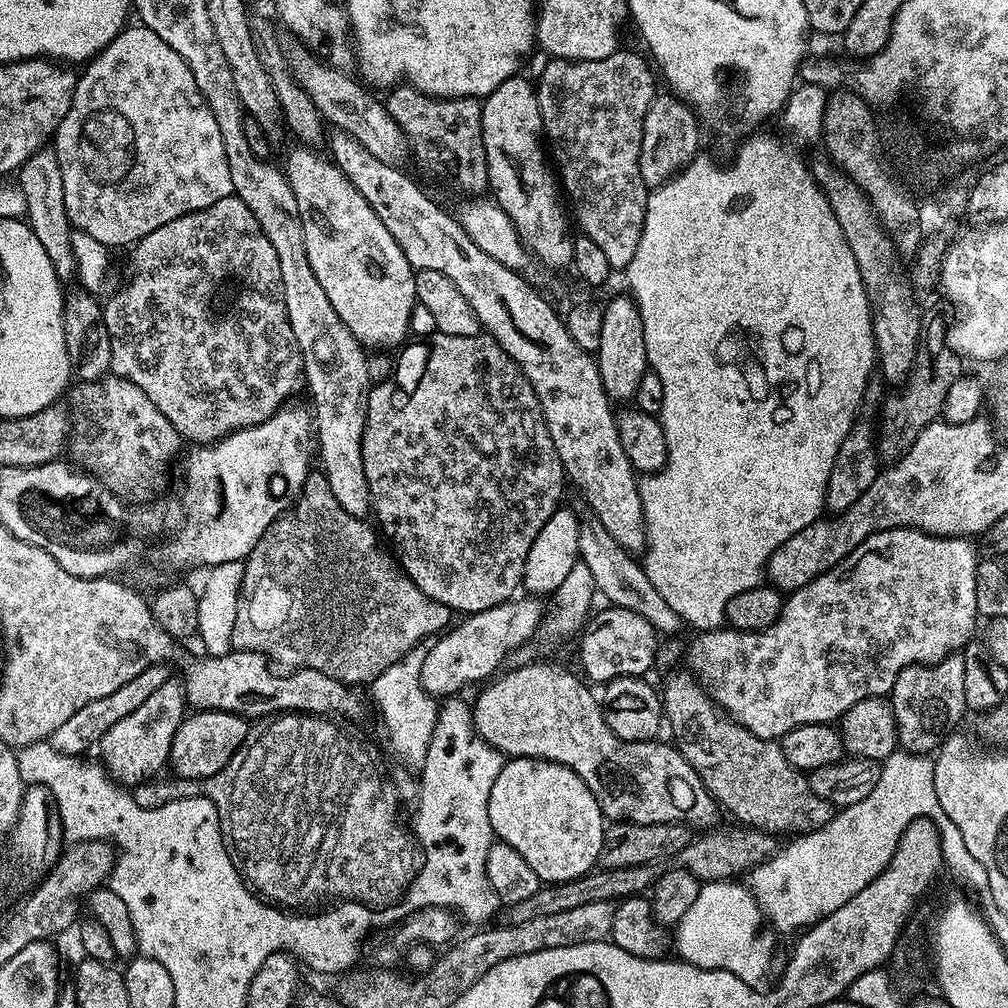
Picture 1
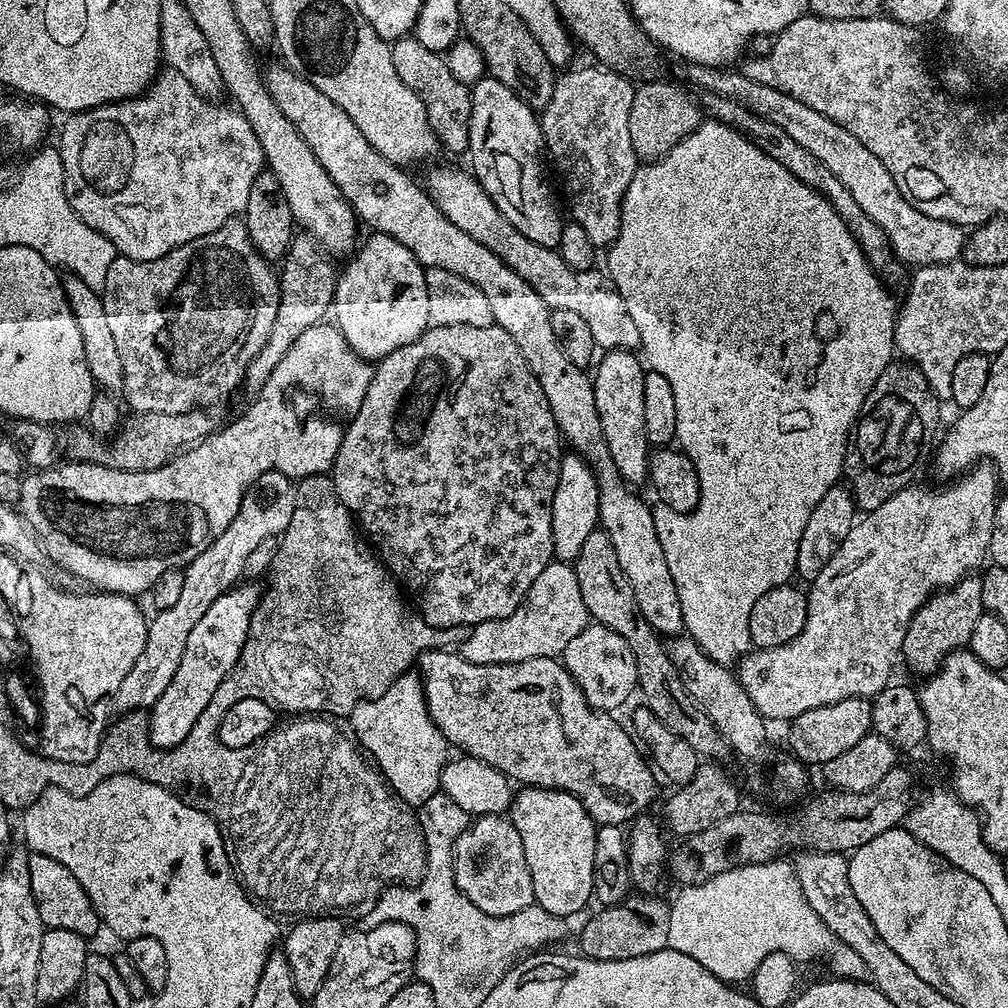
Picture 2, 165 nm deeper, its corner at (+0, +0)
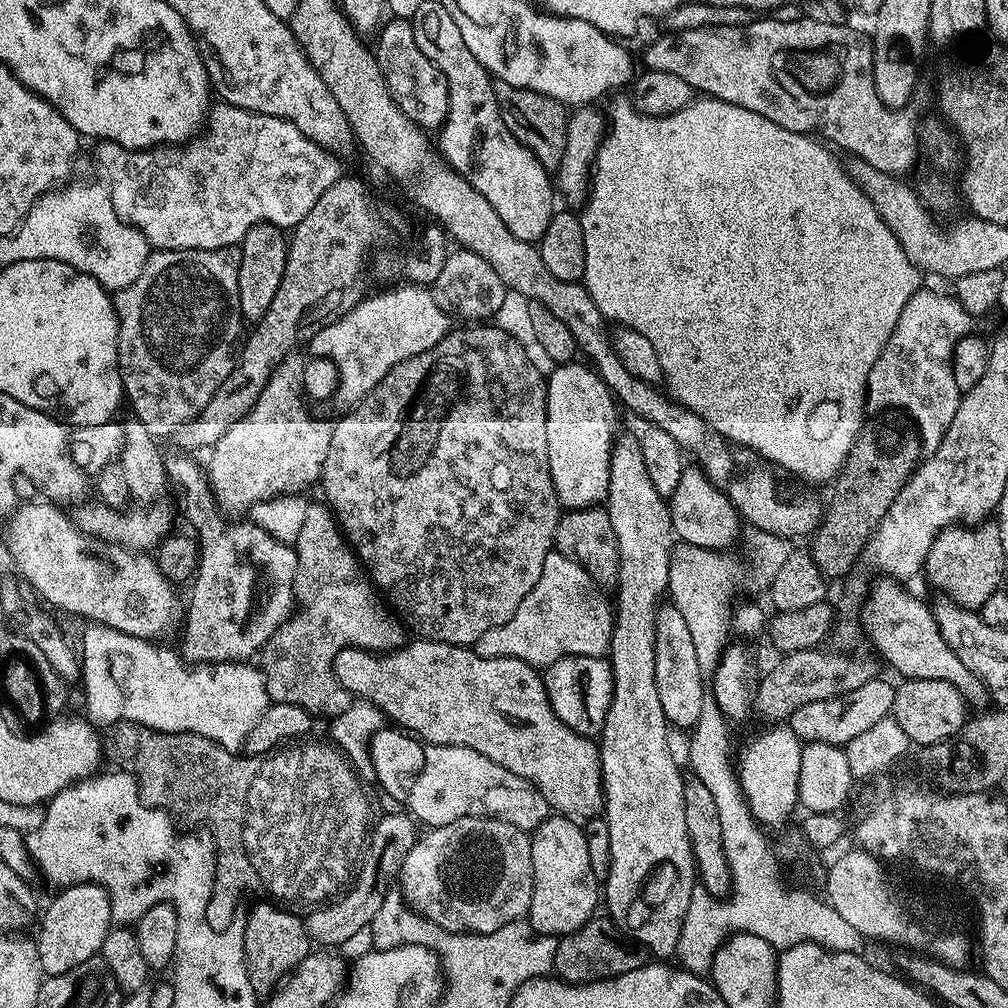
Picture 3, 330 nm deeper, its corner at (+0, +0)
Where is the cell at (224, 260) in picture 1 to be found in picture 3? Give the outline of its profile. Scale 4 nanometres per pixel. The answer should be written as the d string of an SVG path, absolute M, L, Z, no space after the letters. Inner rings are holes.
M235 247L231 248L219 248L218 250L198 250L197 248L183 248L182 250L170 250L169 248L163 250L156 250L151 253L146 262L146 266L142 266L142 274L138 274L138 278L134 278L134 282L130 282L130 286L126 286L122 291L115 293L114 303L116 306L116 317L118 318L118 362L120 363L120 377L124 383L124 394L127 403L130 405L132 403L131 412L134 418L142 422L142 426L146 426L146 430L150 430L150 434L157 438L163 438L163 436L168 436L168 438L175 437L176 431L182 427L186 422L190 422L196 416L200 415L200 411L206 407L210 402L210 398L214 398L214 394L222 386L222 382L226 382L226 378L230 375L236 368L238 363L238 345L242 340L242 332L240 336L240 324L242 325L242 317L240 315L240 303L238 302L238 266L240 265L240 253Z

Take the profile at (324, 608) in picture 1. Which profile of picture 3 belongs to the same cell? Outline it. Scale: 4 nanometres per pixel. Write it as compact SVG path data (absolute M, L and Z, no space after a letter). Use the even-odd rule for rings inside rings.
M309 503L302 530L294 545L296 549L296 604L298 611L265 642L258 664L268 681L268 692L277 704L293 704L312 713L313 717L333 718L353 704L354 696L336 681L332 663L344 648L363 648L373 654L387 654L403 648L406 628L395 611L378 595L368 573L352 551L339 523L327 503Z

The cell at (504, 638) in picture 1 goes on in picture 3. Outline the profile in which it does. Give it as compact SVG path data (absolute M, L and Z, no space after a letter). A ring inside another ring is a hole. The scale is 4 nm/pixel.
M555 550L549 552L546 562L542 562L542 578L522 598L522 606L514 610L514 618L494 630L486 630L474 645L474 651L482 658L518 658L531 664L537 670L547 669L549 664L558 662L563 656L604 656L612 647L612 621L614 608L604 597L605 589L596 579L570 556L563 556Z

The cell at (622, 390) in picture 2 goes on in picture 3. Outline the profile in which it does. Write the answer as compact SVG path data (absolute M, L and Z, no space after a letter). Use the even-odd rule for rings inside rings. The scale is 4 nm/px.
M617 435L616 442L612 446L610 486L608 487L606 507L610 514L610 526L614 526L614 538L618 546L620 569L616 575L617 581L614 585L616 600L614 596L612 647L610 649L614 690L612 691L610 710L606 714L604 729L601 730L598 737L600 769L602 770L602 782L604 783L604 810L602 819L610 826L610 870L608 871L608 877L602 881L602 904L603 907L608 907L606 909L607 915L615 922L617 928L625 936L635 941L639 947L647 950L651 955L653 952L656 955L653 957L672 958L676 954L678 934L682 934L682 922L686 918L686 909L690 906L690 894L698 887L698 873L696 871L696 860L692 856L692 839L686 830L686 802L684 801L684 781L686 776L685 773L680 773L680 768L676 765L676 756L672 753L672 744L668 741L670 725L666 714L662 710L662 702L658 699L658 682L654 678L654 622L656 621L656 611L659 610L668 590L668 575L670 574L670 562L672 561L674 533L672 531L672 519L670 518L670 510L668 509L668 500L662 494L658 494L658 490L654 490L653 484L650 483L650 477L646 474L639 435Z

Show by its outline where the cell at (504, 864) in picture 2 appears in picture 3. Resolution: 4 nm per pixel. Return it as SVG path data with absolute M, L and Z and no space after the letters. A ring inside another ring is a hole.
M491 816L458 818L441 828L428 828L425 833L425 836L423 833L417 839L415 846L406 854L398 877L399 891L402 893L405 901L415 908L420 915L425 916L430 922L434 922L439 928L447 932L473 932L474 934L490 934L510 922L523 920L527 917L530 898L532 897L532 859L530 858L532 842L529 833L523 832L521 828L514 827L513 824L507 824L505 820L494 820Z

